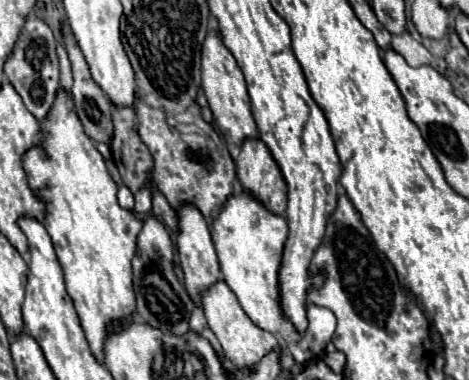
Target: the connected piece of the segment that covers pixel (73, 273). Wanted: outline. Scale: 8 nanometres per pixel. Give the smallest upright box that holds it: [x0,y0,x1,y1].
[24,90,142,362]

